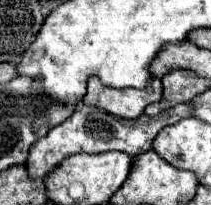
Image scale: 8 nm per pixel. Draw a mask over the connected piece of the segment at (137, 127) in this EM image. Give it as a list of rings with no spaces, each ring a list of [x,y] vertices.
[[[181,103],[175,105],[155,117],[147,117],[141,115],[137,119],[117,119],[115,115],[109,115],[97,107],[89,107],[89,105],[79,105],[77,111],[63,123],[53,127],[45,137],[41,137],[29,151],[27,157],[27,171],[31,177],[45,177],[49,169],[53,169],[57,163],[61,163],[65,157],[73,155],[73,153],[105,153],[105,151],[123,151],[129,153],[131,157],[141,155],[145,151],[151,149],[153,139],[157,137],[157,133],[167,127],[173,125],[185,117],[191,115],[191,105],[189,103]]]

